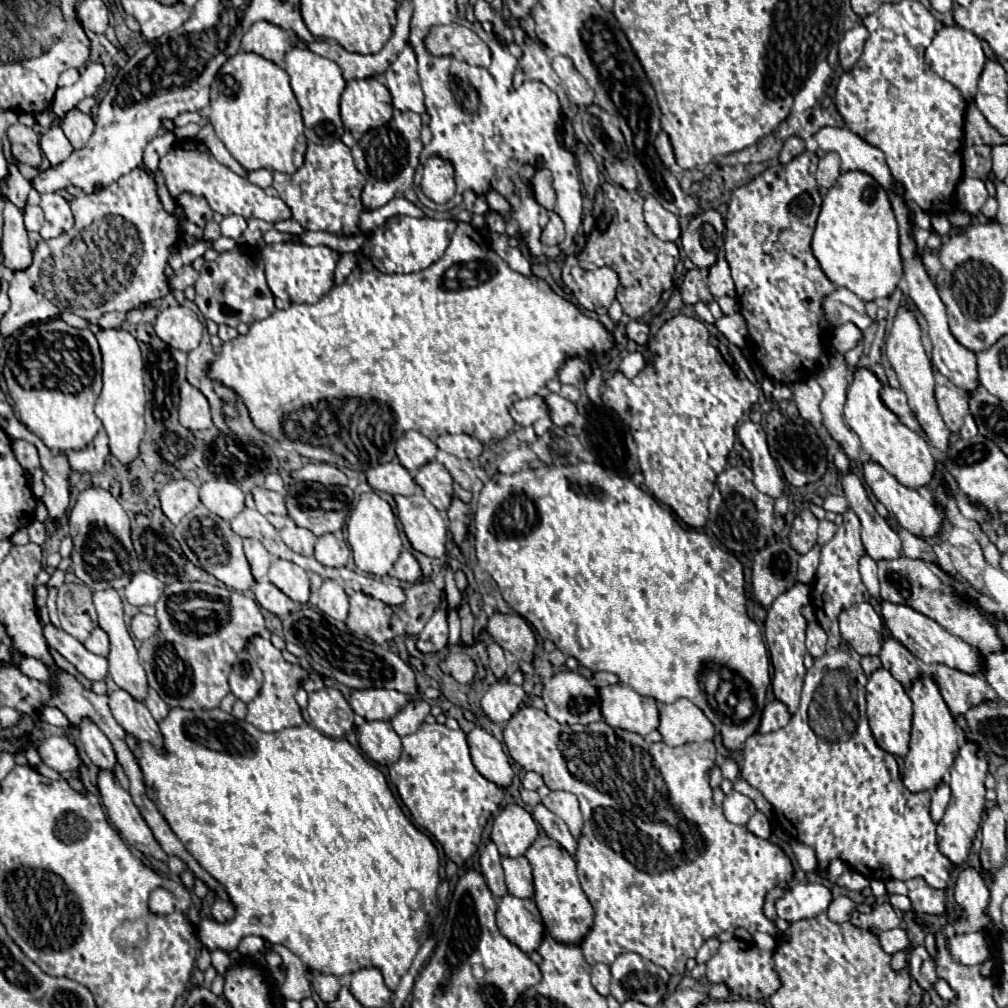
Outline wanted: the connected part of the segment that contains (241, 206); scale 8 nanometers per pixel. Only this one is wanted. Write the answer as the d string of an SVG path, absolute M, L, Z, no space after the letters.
M175 148L161 158L159 168L165 176L165 182L167 182L167 188L169 188L171 196L177 196L179 192L193 192L193 194L199 194L199 196L203 194L209 200L211 210L219 212L223 216L241 214L247 220L249 218L261 218L261 220L273 222L273 224L291 218L289 206L281 198L267 196L259 186L251 184L247 178L237 176L227 166L219 164L209 150L203 150L203 148Z

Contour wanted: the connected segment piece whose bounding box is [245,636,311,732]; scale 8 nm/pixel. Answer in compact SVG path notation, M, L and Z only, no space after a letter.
M261 636L251 638L249 644L251 644L253 652L257 654L259 668L263 670L263 686L261 686L257 698L247 704L249 712L247 712L245 720L263 732L279 732L289 726L303 726L303 716L301 716L299 704L295 702L295 692L301 688L301 682L305 682L309 678L311 670L301 668L299 664L285 662L281 652L269 640L263 640Z

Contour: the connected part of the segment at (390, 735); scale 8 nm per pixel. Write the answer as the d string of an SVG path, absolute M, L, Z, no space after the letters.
M381 720L363 722L357 728L357 734L359 734L359 748L373 762L391 766L399 760L403 752L401 738L395 734L389 722L381 722Z

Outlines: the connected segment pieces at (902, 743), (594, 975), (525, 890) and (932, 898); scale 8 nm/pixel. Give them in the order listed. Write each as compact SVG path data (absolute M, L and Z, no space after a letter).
M879 668L869 676L867 682L867 718L877 746L893 756L905 758L909 752L909 732L913 718L913 704L905 688L891 676L889 670Z
M595 964L591 970L591 982L601 996L609 996L609 984L611 984L609 966L607 964Z
M525 856L503 858L503 870L505 870L505 882L511 896L533 898L533 876Z
M911 878L911 880L889 880L887 882L887 894L905 894L913 910L919 914L945 914L947 894L945 890L931 888L923 878Z

